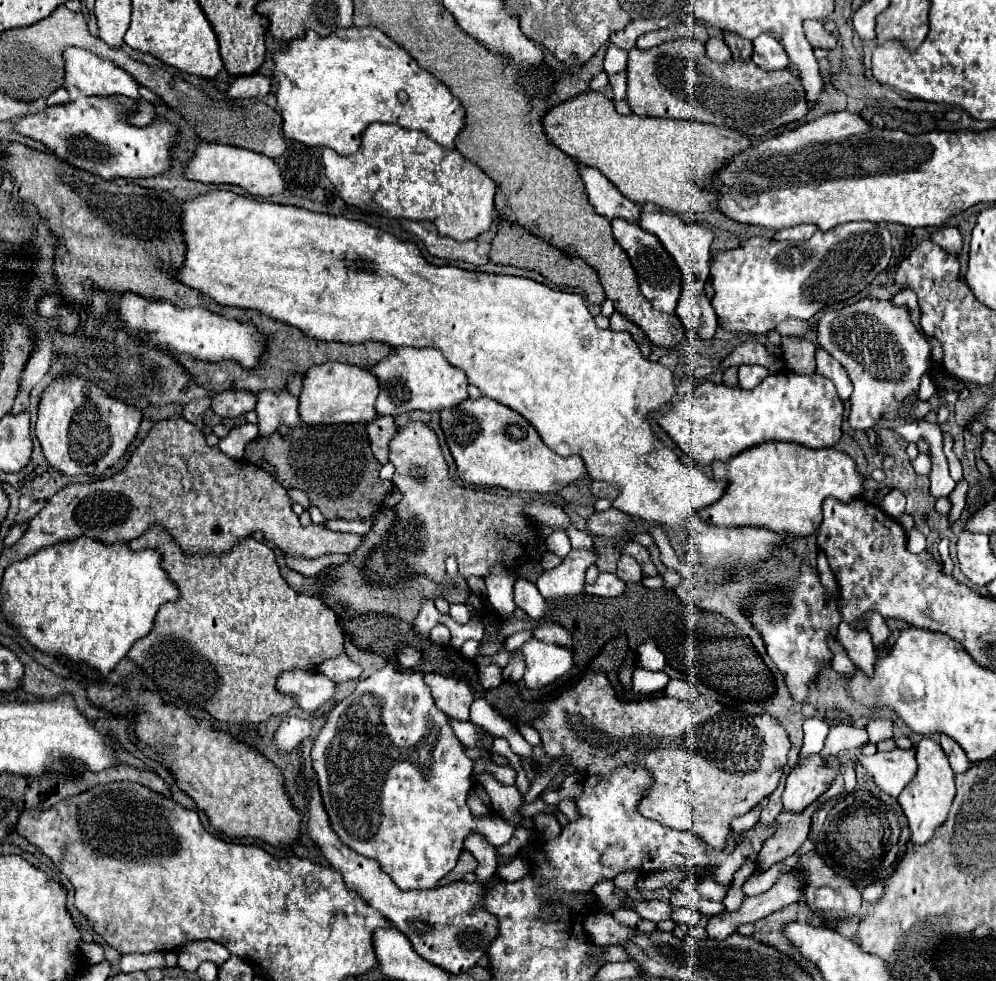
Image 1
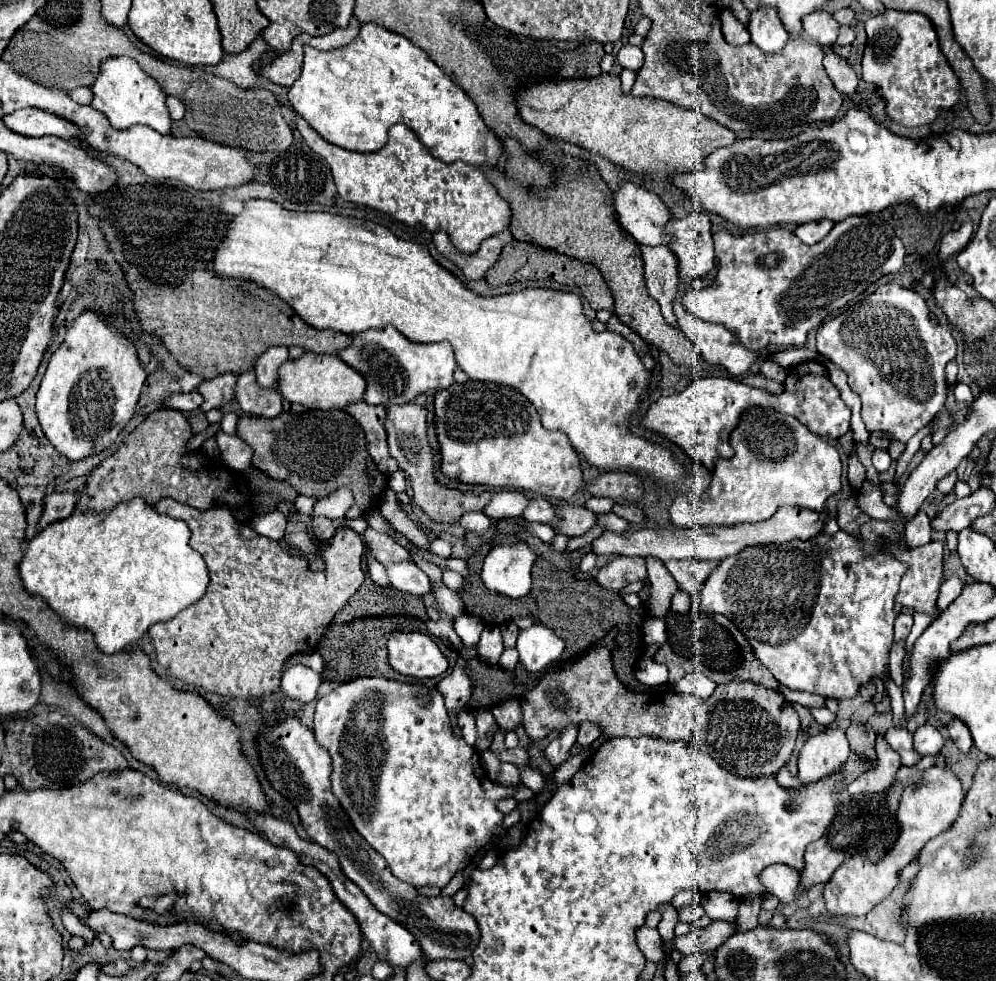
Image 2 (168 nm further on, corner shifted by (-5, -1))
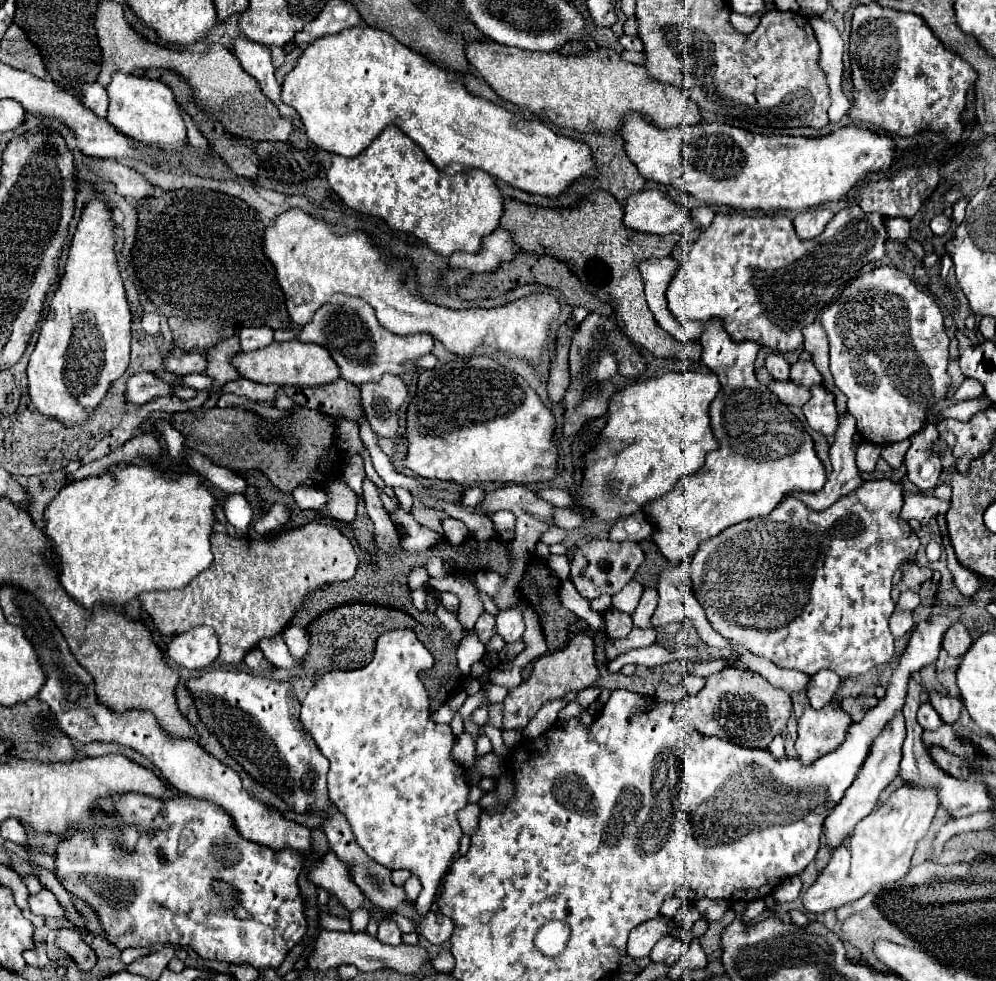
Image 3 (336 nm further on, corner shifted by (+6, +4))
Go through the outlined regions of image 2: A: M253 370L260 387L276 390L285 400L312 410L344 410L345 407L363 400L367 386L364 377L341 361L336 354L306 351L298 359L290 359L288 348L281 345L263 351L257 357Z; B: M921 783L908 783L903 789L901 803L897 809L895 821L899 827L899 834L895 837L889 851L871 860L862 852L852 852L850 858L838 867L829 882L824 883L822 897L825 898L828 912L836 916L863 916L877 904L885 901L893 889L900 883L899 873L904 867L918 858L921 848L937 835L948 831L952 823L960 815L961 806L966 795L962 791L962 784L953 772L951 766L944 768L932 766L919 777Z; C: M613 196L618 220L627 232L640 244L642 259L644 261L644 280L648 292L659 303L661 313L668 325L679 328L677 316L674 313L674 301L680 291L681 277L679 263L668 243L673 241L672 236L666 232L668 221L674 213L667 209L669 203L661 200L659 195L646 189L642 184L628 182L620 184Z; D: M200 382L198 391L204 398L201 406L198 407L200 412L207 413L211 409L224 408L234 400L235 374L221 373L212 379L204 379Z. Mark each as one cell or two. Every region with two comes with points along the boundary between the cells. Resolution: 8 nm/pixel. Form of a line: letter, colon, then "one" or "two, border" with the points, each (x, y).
A: two, border (289, 359), (287, 358), (278, 367), (276, 373), (277, 390)
B: one
C: two, border (640, 245), (654, 245), (667, 245)
D: one

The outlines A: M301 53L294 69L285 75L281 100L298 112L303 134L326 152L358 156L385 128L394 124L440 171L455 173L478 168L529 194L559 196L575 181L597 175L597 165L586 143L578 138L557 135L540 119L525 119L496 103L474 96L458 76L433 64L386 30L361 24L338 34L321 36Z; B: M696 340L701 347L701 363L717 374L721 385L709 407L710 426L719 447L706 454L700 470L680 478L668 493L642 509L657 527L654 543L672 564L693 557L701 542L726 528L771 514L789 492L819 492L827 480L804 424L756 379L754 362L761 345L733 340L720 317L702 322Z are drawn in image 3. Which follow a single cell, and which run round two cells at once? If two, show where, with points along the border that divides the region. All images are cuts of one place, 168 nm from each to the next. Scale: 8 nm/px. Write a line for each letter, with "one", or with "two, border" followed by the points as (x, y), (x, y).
A: one
B: one

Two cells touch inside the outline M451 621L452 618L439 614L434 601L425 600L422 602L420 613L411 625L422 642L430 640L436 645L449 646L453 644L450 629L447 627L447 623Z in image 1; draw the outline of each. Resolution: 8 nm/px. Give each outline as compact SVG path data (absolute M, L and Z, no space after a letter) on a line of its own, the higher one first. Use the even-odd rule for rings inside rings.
M425 600L422 602L422 607L416 619L412 621L411 625L414 629L414 633L422 642L430 640L430 630L438 623L449 623L452 618L445 617L445 615L439 614L439 610L436 610L434 601Z
M438 623L430 630L430 641L441 646L449 646L453 644L450 629L447 623Z

